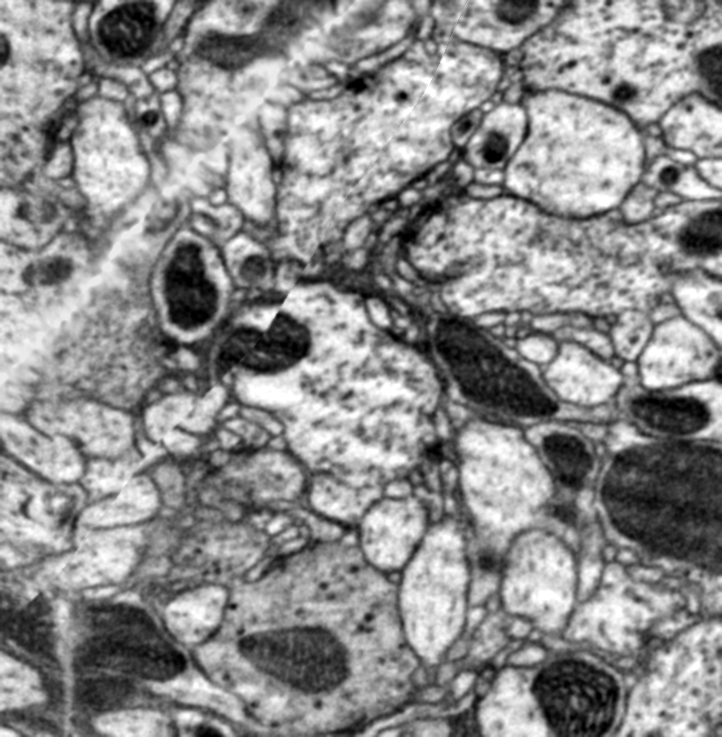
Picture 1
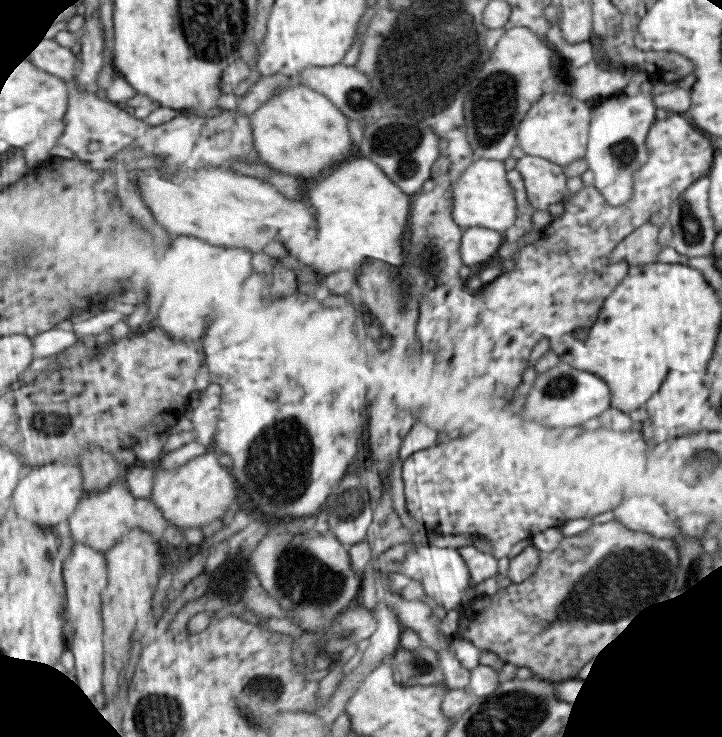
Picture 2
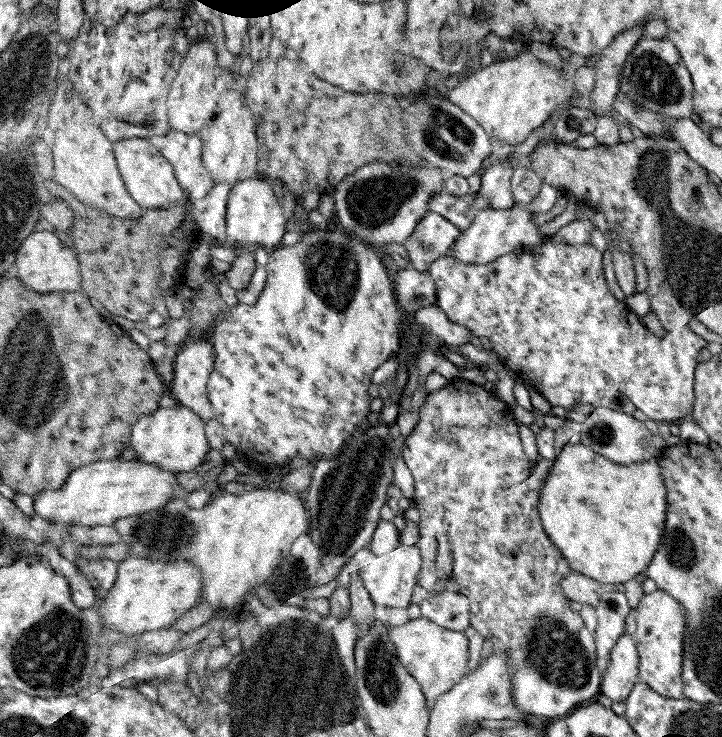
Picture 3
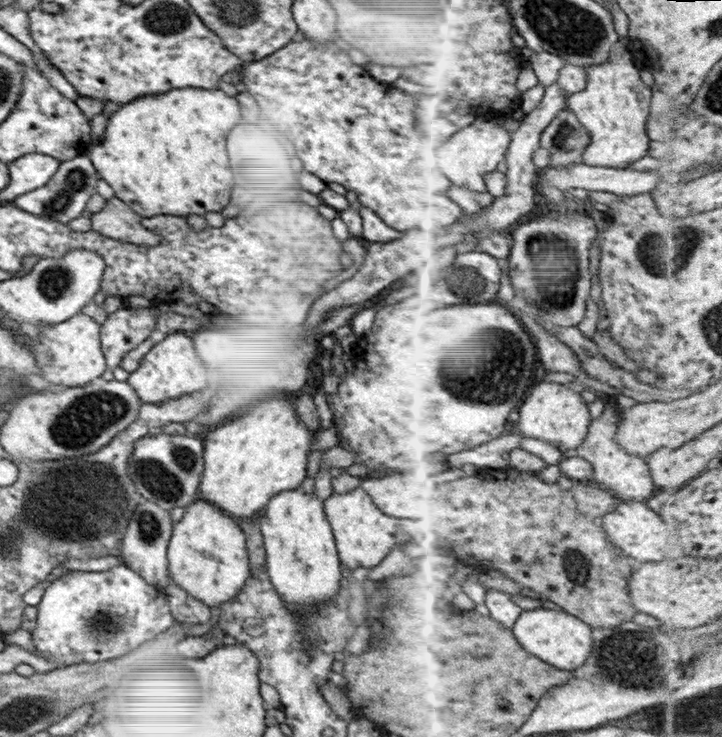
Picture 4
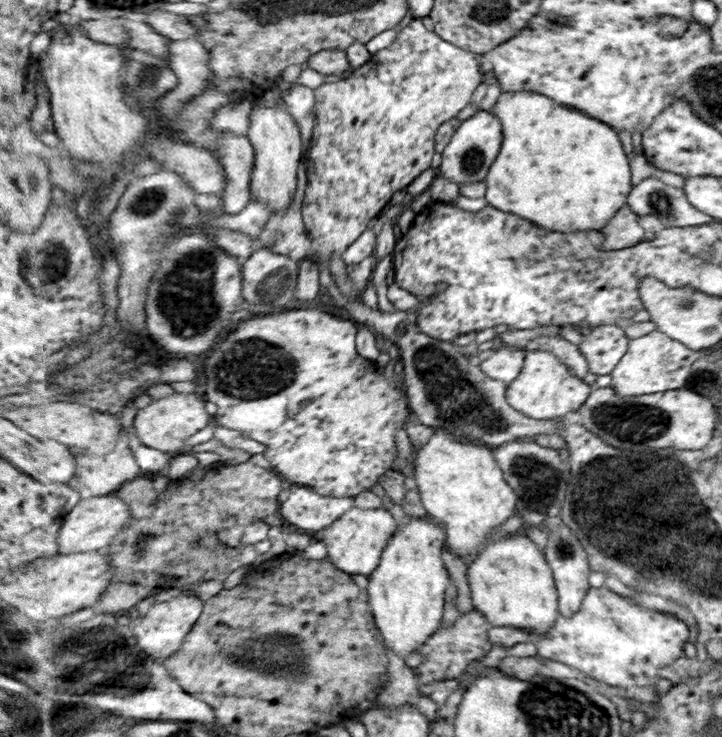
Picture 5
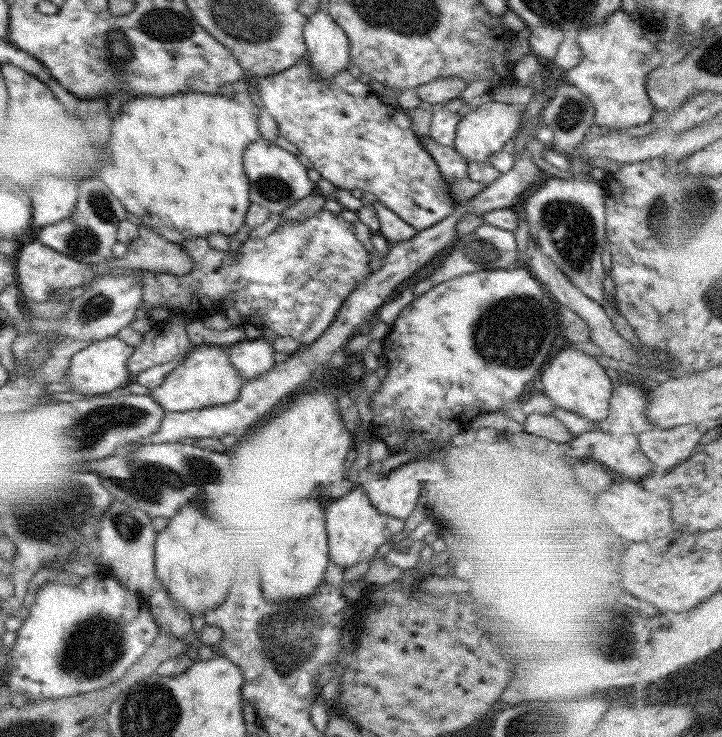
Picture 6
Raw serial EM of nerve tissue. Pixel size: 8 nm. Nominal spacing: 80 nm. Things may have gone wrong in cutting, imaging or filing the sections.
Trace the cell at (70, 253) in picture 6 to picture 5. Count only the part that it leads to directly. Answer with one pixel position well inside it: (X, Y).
(671, 206)

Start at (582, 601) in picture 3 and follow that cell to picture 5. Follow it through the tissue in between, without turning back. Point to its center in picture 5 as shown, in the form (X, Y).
(626, 233)

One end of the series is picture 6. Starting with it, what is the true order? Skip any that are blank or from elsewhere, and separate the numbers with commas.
6, 4, 2, 5, 1, 3

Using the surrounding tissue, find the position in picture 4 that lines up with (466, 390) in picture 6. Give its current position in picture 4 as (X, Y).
(444, 427)

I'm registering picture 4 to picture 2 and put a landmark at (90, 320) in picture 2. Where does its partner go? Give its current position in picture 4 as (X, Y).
(461, 588)

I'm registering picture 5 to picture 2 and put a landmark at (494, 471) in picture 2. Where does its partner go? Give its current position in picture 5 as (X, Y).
(382, 145)

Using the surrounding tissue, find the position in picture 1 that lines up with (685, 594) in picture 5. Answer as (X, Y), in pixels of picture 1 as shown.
(698, 565)

